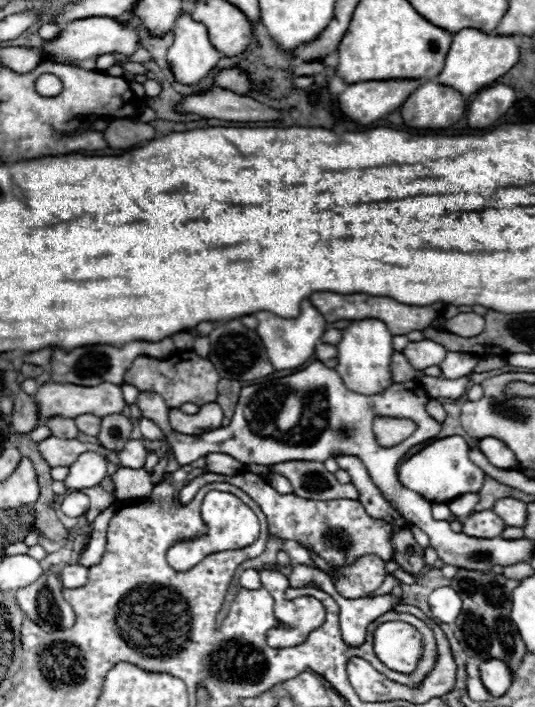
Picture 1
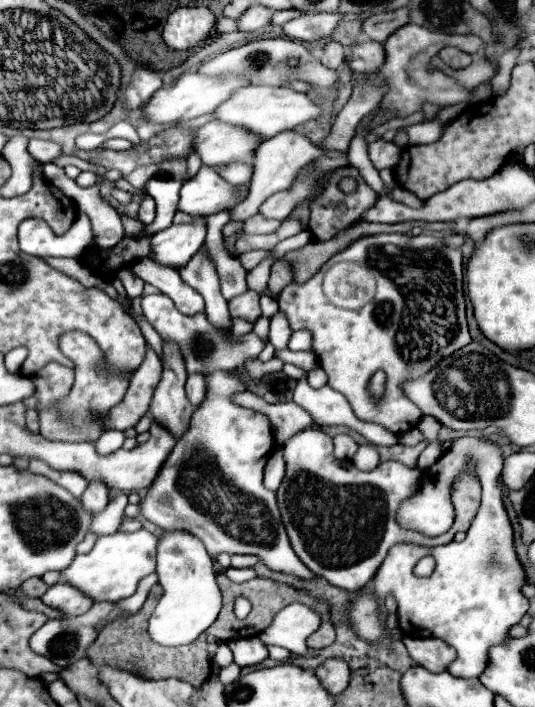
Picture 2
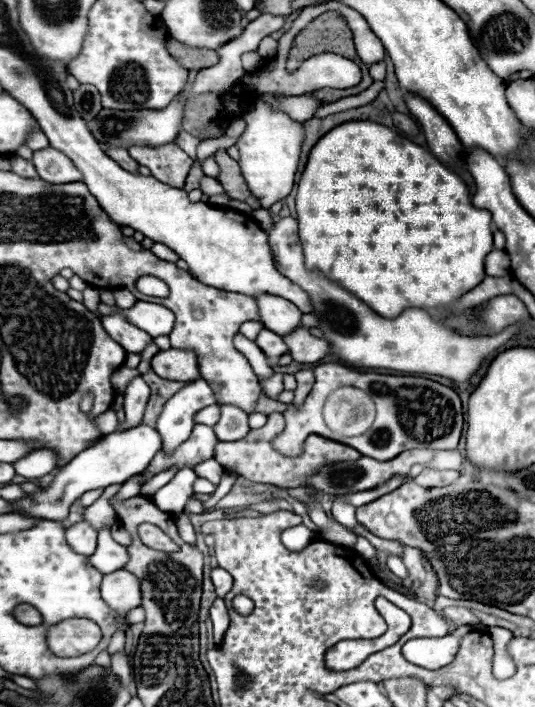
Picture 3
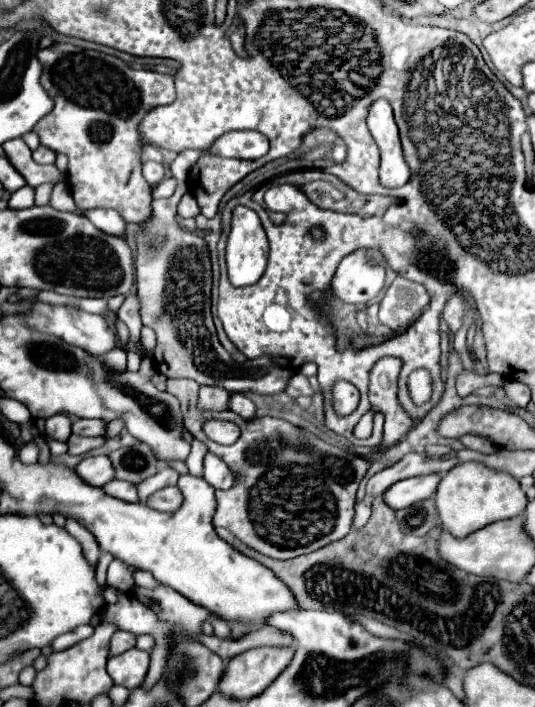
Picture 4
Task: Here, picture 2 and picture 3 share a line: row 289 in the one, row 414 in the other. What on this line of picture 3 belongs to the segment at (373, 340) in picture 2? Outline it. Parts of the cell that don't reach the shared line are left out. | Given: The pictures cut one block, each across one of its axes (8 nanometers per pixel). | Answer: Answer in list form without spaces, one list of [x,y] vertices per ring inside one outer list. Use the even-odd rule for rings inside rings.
[[[342,364],[316,366],[314,374],[316,374],[316,384],[314,384],[312,392],[308,394],[306,402],[300,408],[294,408],[294,406],[286,408],[286,412],[284,412],[286,428],[282,430],[282,434],[278,434],[272,440],[272,446],[280,454],[284,454],[284,456],[302,454],[304,442],[310,434],[320,434],[320,436],[338,440],[342,444],[356,448],[360,454],[370,456],[380,462],[392,460],[410,448],[454,450],[458,446],[460,432],[462,432],[462,404],[460,404],[460,396],[452,388],[438,384],[434,380],[426,380],[426,378],[356,372]],[[340,386],[356,386],[360,390],[366,390],[376,402],[372,430],[366,430],[362,436],[338,434],[326,424],[326,420],[320,418],[320,406],[325,404],[328,394],[332,394],[332,390],[338,390]]]

